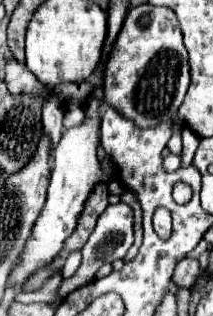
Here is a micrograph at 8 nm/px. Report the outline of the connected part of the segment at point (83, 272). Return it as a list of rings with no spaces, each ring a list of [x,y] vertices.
[[[116,203],[116,205],[108,205],[104,209],[104,213],[98,219],[98,225],[94,229],[94,233],[90,235],[88,243],[82,247],[82,265],[78,267],[78,271],[74,273],[74,277],[70,279],[63,279],[58,290],[58,295],[61,299],[65,298],[74,289],[88,285],[96,271],[104,265],[104,263],[112,263],[116,259],[124,259],[126,251],[132,247],[134,243],[134,233],[132,233],[132,221],[134,221],[134,213],[126,203]]]

